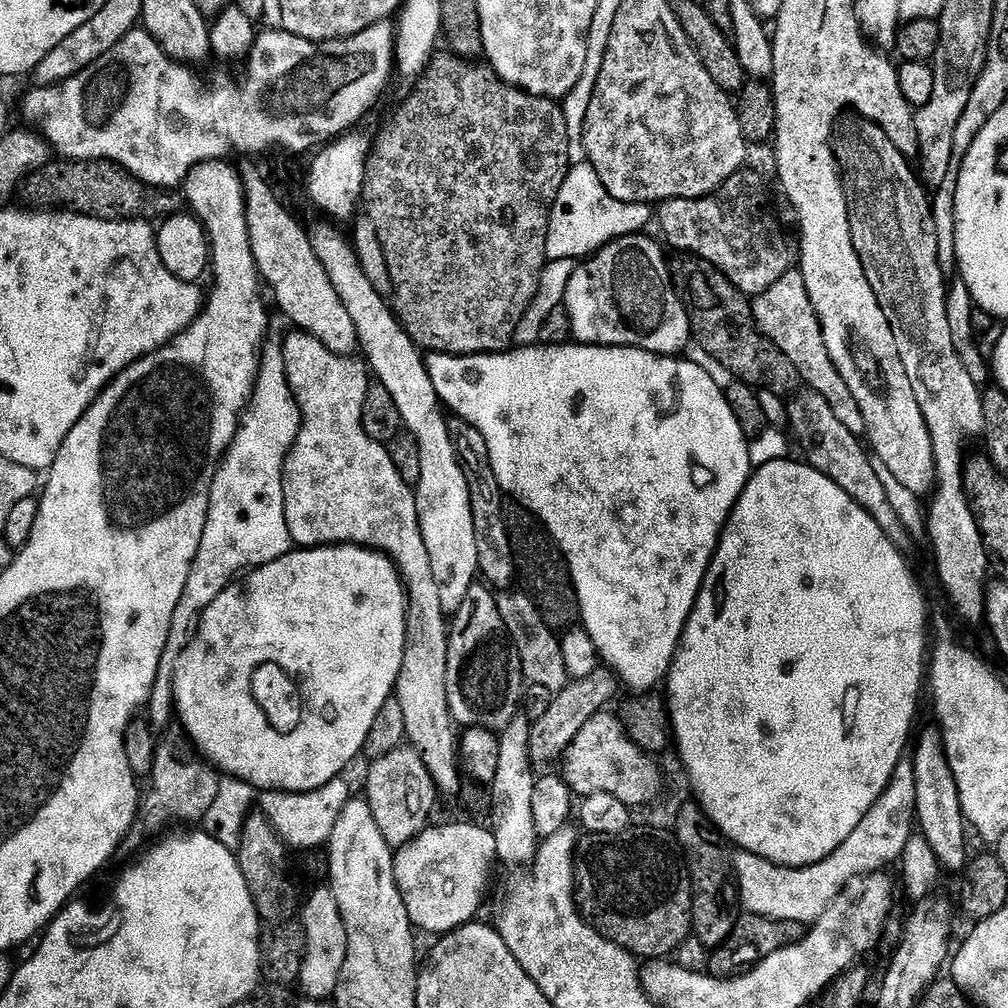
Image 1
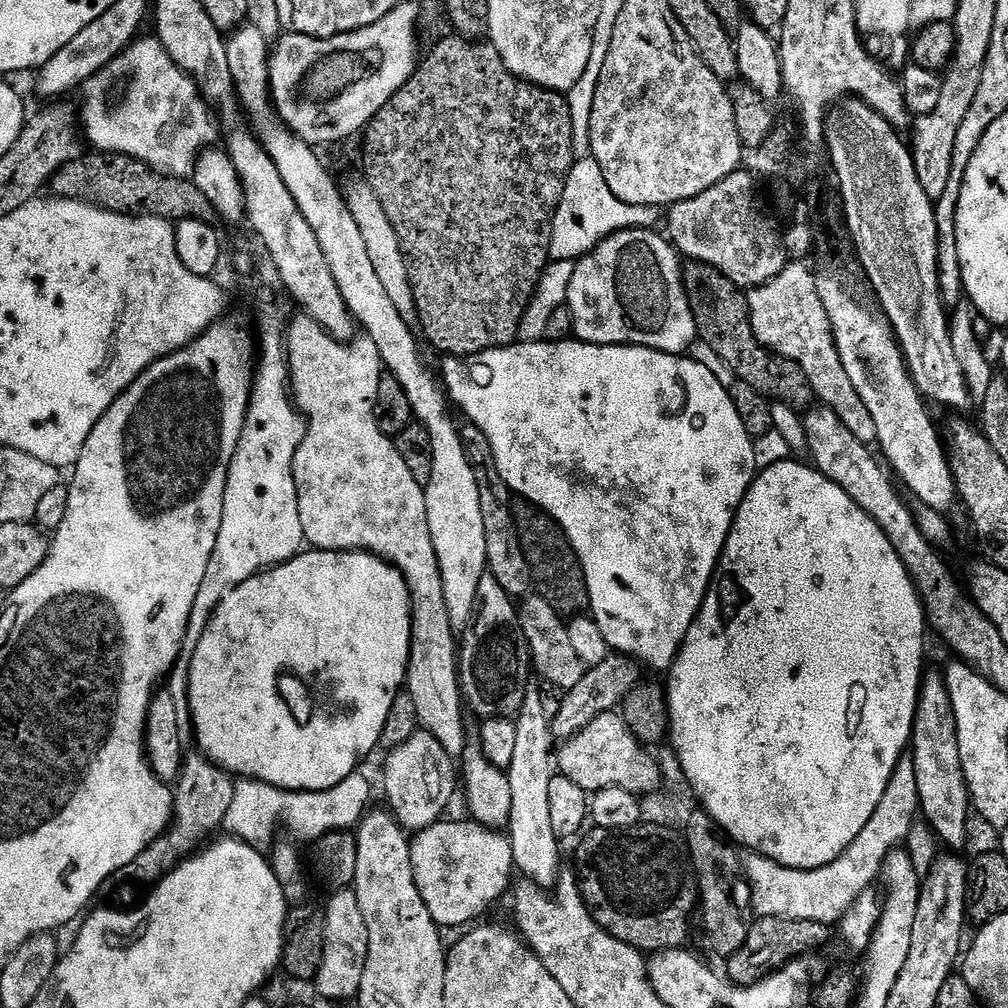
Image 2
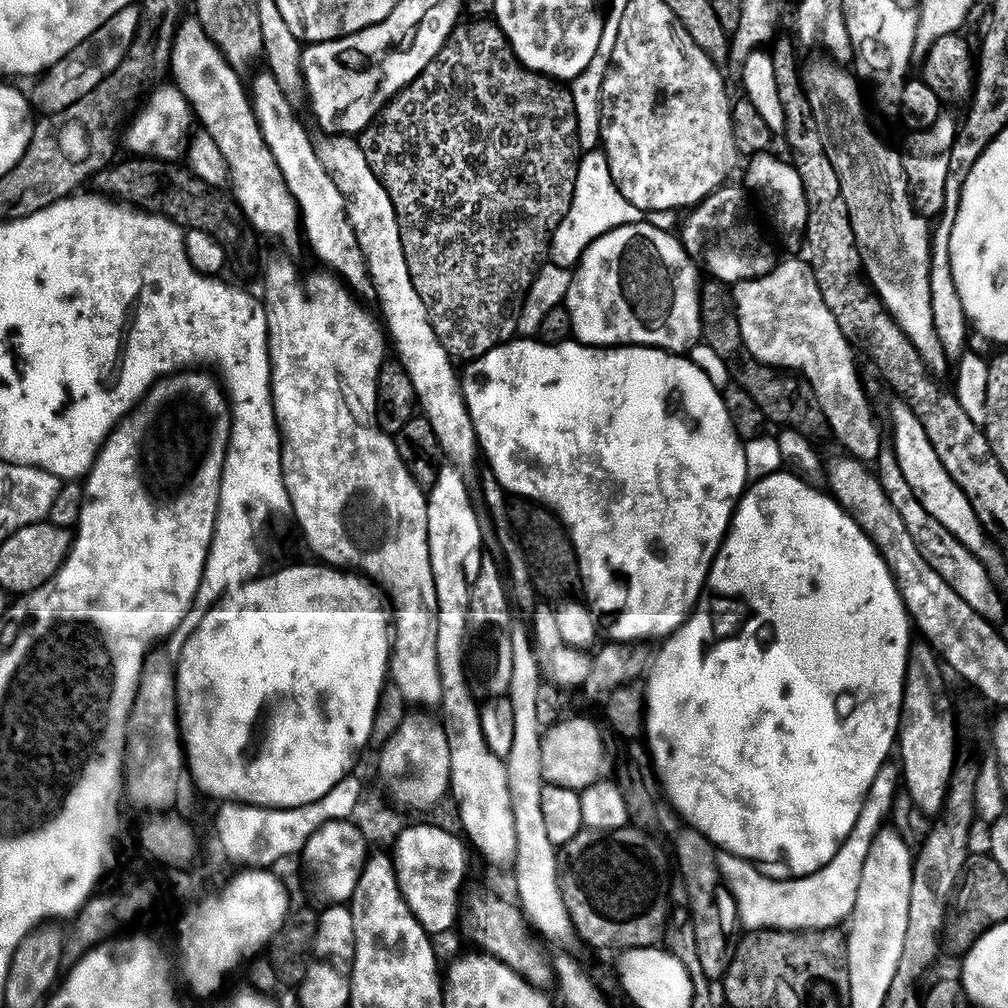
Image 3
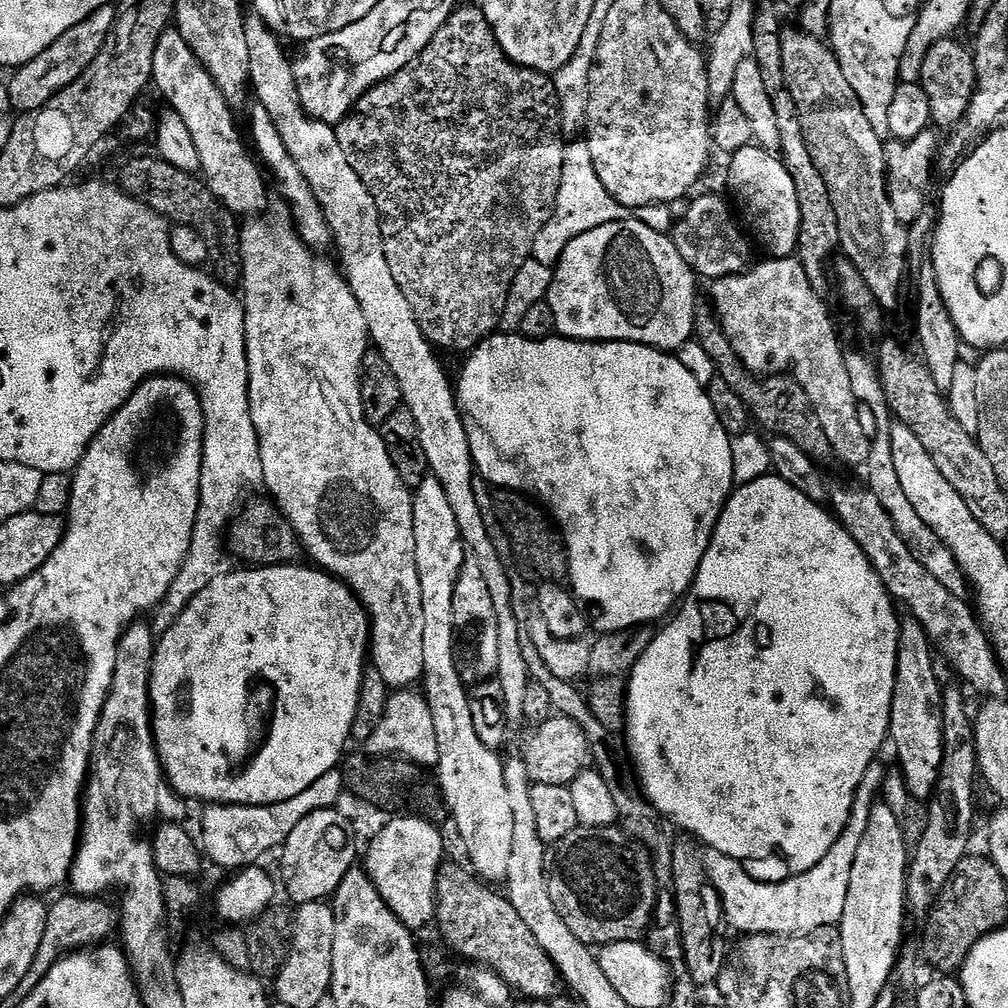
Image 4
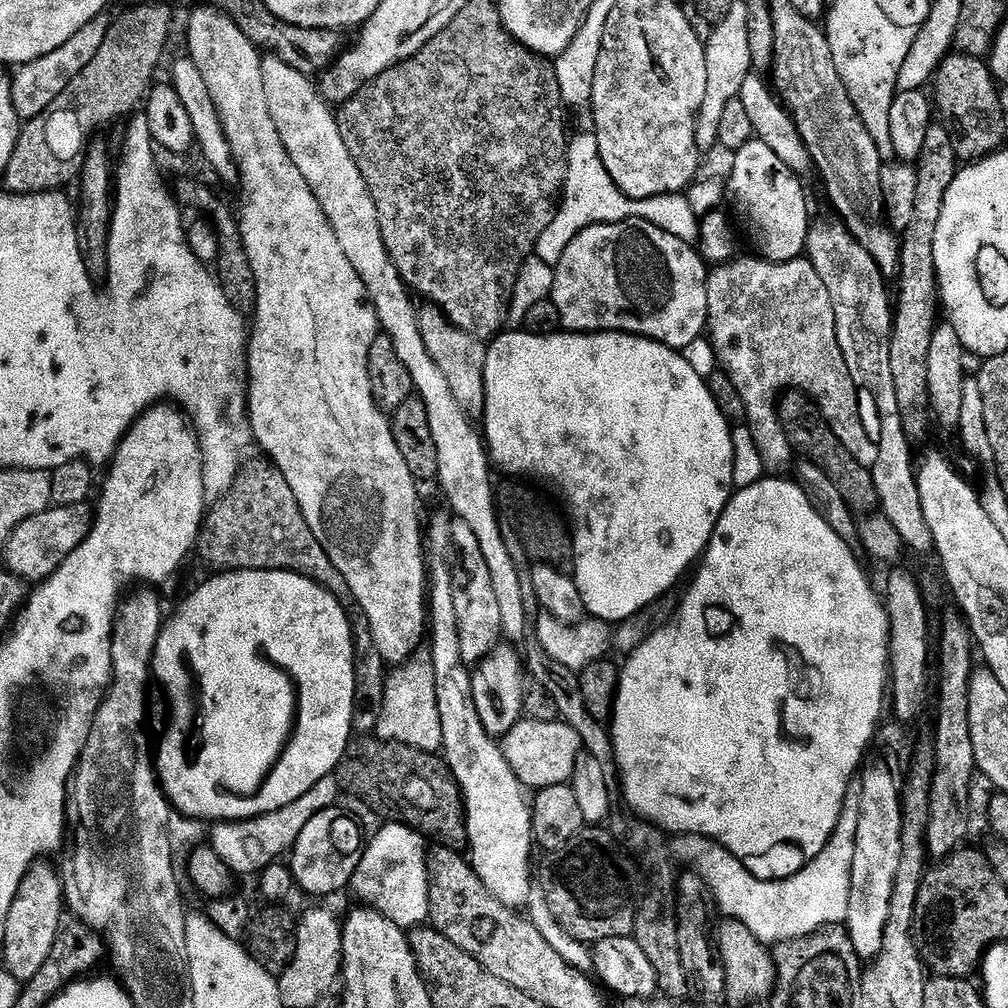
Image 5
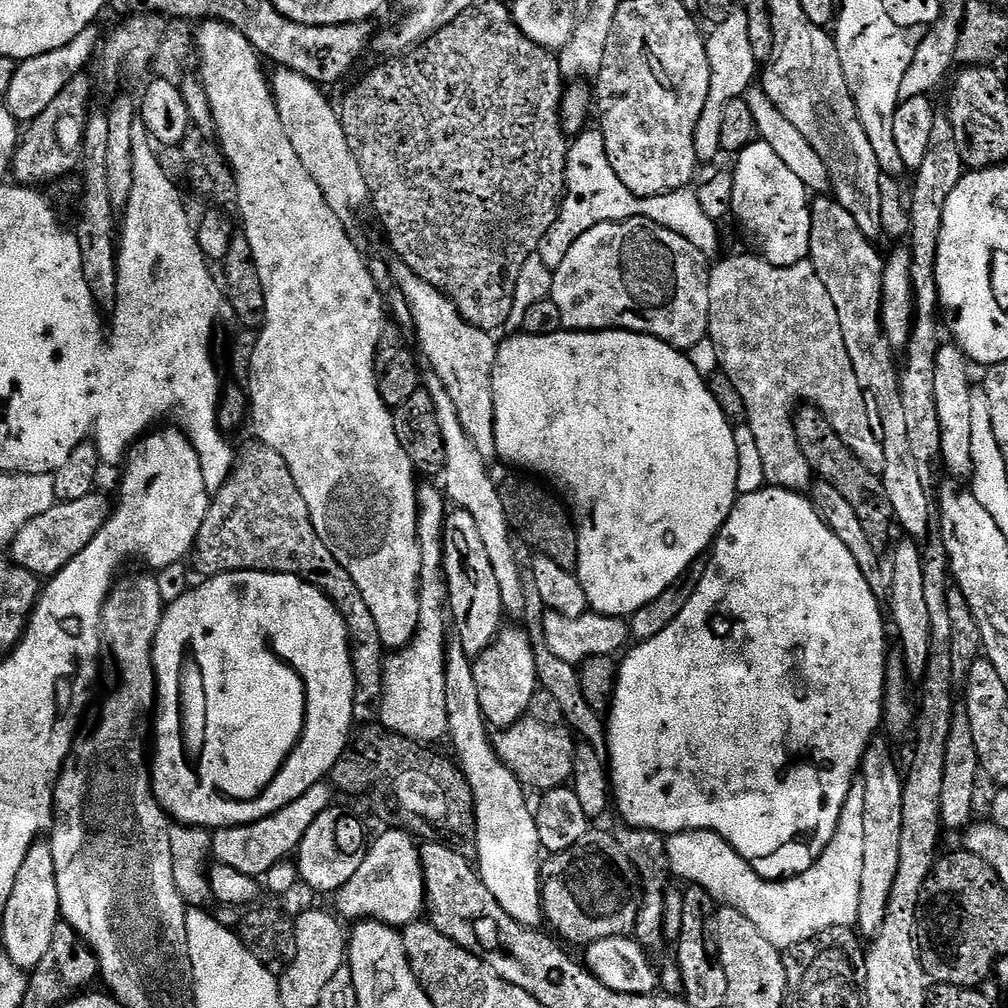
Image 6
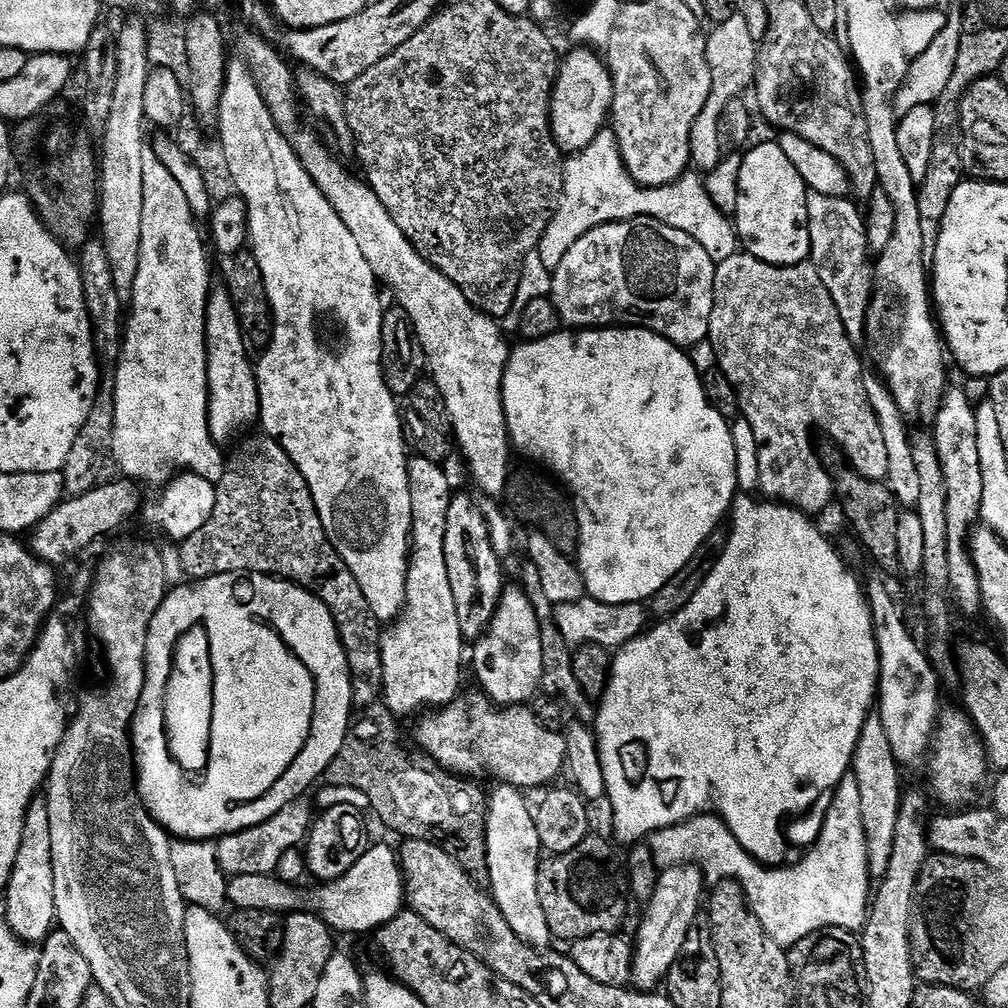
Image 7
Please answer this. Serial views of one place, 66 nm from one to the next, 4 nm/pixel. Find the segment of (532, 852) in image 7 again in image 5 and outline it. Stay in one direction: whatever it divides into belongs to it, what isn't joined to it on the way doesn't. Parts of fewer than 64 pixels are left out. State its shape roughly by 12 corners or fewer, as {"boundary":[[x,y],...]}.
{"boundary":[[442,584],[442,754],[472,869],[507,908],[532,889],[532,812],[486,734]]}

